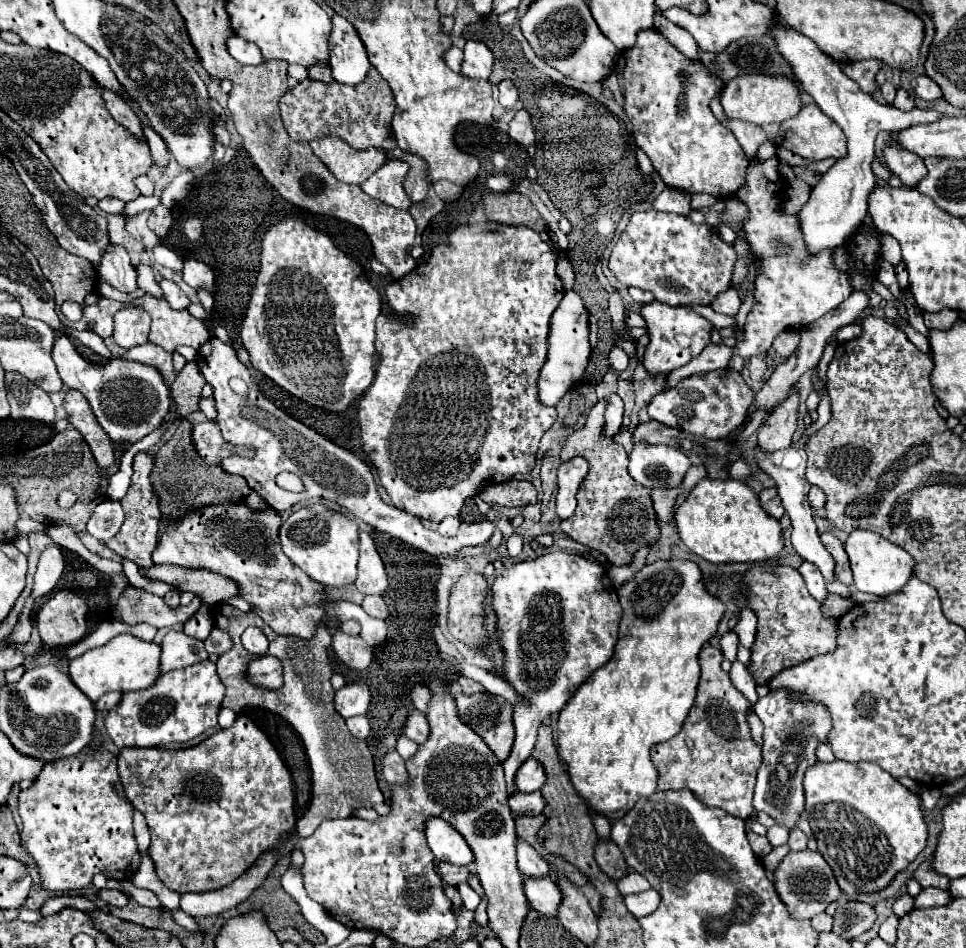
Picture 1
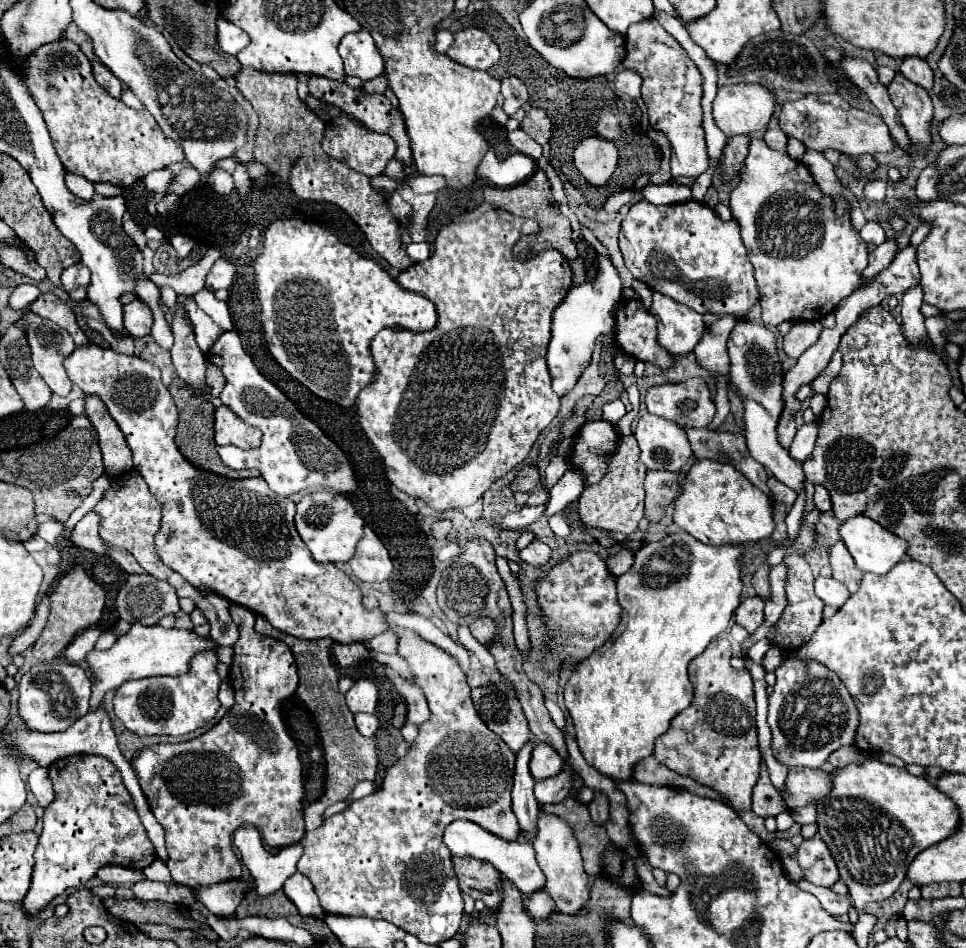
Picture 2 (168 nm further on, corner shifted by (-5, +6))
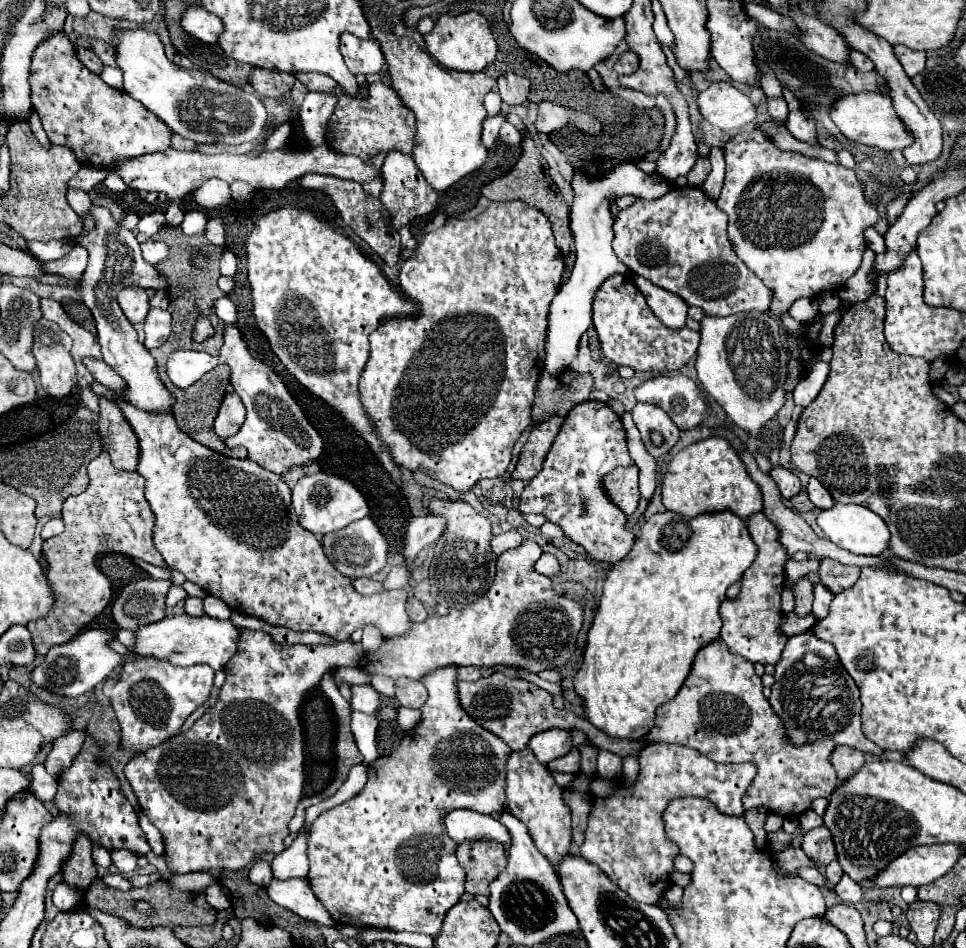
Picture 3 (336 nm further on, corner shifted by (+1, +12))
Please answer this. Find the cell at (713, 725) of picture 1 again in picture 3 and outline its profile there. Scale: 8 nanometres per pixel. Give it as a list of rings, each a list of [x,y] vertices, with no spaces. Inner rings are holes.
[[[722,640],[706,644],[692,662],[692,672],[676,700],[656,710],[656,726],[646,736],[652,744],[680,744],[698,750],[718,764],[756,764],[756,776],[744,792],[744,810],[766,806],[780,816],[796,818],[816,798],[828,798],[838,778],[830,764],[832,740],[818,740],[804,748],[784,744],[784,726],[762,694],[762,680],[750,660],[724,648]]]

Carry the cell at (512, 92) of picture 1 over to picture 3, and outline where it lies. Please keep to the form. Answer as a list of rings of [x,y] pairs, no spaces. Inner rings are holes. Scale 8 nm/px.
[[[504,74],[498,78],[498,92],[506,104],[524,104],[528,98],[528,80],[518,74]]]

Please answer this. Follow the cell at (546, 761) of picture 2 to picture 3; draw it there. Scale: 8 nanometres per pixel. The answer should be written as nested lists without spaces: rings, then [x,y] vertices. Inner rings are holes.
[[[546,730],[530,738],[528,748],[534,752],[536,760],[540,764],[548,764],[560,756],[564,756],[568,750],[572,750],[572,740],[566,730]]]

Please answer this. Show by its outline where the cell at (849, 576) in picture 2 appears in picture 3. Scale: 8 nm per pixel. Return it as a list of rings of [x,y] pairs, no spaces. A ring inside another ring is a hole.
[[[824,558],[820,560],[820,582],[826,584],[834,594],[854,586],[854,582],[860,578],[860,568],[856,566],[846,566],[846,564],[840,564],[832,558]]]

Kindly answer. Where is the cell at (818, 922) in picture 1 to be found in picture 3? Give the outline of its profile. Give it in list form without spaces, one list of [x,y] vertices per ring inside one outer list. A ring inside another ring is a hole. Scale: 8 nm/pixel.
[[[842,876],[840,882],[832,890],[838,896],[838,900],[844,904],[856,904],[864,894],[864,888],[858,886],[854,880],[850,880],[848,876]]]

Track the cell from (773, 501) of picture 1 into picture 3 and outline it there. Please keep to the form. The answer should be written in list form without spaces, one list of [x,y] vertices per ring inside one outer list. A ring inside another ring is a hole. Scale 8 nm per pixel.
[[[774,466],[774,468],[770,470],[770,476],[772,476],[772,480],[778,484],[780,494],[782,494],[784,500],[788,500],[788,498],[792,498],[792,496],[796,496],[796,494],[800,492],[800,480],[798,480],[798,476],[792,474],[788,468]]]

